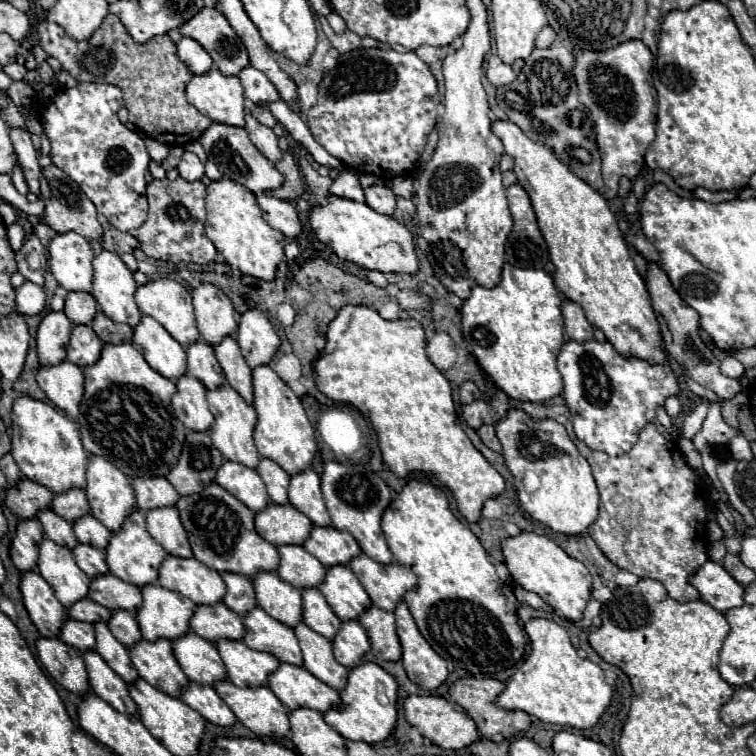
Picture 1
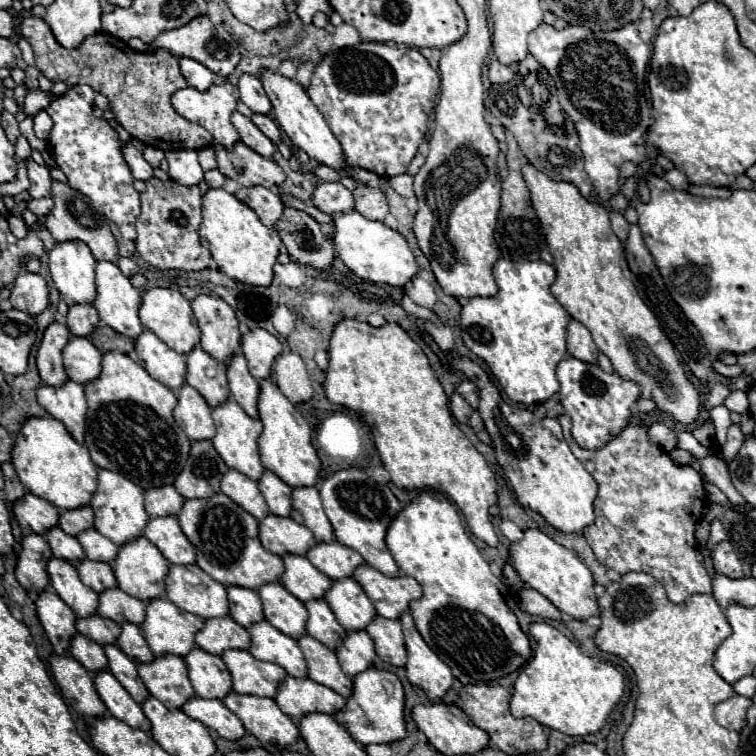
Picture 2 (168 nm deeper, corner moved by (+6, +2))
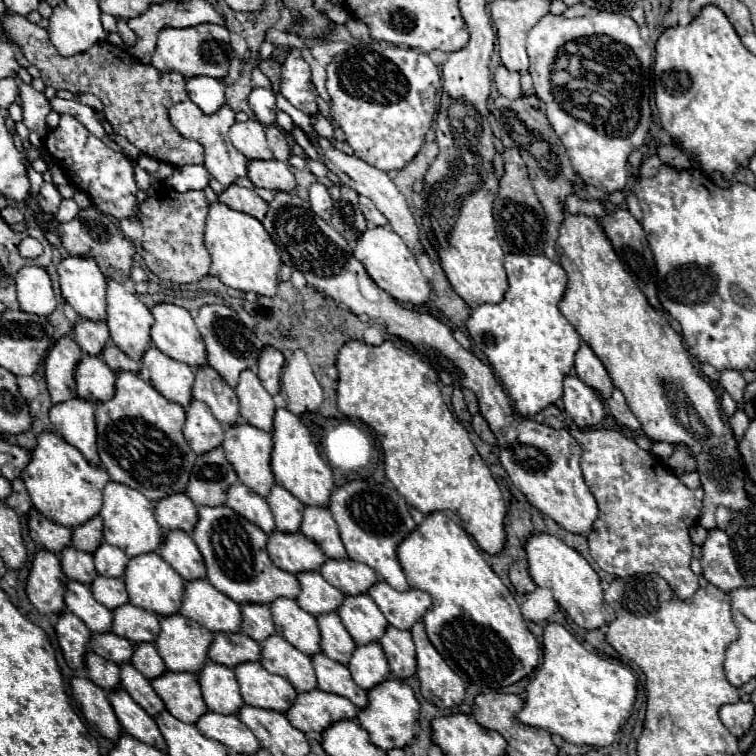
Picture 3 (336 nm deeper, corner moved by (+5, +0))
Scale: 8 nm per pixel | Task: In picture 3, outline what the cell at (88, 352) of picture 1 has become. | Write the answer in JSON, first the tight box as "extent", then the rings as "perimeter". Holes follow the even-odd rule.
{"extent":[75,355,115,403],"perimeter":[[[83,355],[75,371],[77,395],[89,403],[105,403],[115,395],[115,373],[99,357]]]}

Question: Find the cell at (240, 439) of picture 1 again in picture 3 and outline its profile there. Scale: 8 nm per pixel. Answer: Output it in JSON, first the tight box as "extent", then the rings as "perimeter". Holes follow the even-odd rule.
{"extent":[223,423,273,497],"perimeter":[[[237,423],[229,429],[225,429],[225,441],[223,441],[223,449],[227,459],[231,461],[231,465],[235,467],[239,481],[243,485],[247,485],[251,491],[255,491],[261,497],[267,497],[271,487],[273,487],[273,471],[271,471],[271,451],[273,451],[273,441],[271,441],[271,433],[265,433],[257,427],[251,427],[247,423]]]}

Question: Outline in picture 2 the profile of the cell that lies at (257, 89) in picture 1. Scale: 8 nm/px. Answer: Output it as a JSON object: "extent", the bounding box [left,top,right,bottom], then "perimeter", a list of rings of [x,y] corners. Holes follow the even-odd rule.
{"extent":[238,73,272,115],"perimeter":[[[248,73],[240,75],[238,91],[240,91],[240,101],[244,105],[248,105],[254,113],[268,115],[268,111],[272,109],[270,99],[268,99],[268,95],[266,95],[266,91],[264,91],[264,87],[262,87],[262,83],[260,83],[258,77],[248,75]]]}

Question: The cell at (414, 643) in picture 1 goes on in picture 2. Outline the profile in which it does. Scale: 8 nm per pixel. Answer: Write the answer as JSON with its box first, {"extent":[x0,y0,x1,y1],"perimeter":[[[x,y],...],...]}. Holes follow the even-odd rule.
{"extent":[400,611,454,699],"perimeter":[[[408,611],[400,615],[400,623],[406,641],[406,653],[408,653],[408,661],[406,661],[408,681],[420,687],[430,699],[442,697],[454,679],[450,667],[444,661],[440,661],[438,655],[424,643]]]}

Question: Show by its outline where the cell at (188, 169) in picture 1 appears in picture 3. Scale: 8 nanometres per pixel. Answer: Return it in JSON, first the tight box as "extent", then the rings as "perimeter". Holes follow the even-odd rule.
{"extent":[167,165,209,191],"perimeter":[[[185,165],[177,167],[173,177],[167,183],[175,191],[193,191],[193,189],[205,189],[209,185],[209,171],[203,165]]]}

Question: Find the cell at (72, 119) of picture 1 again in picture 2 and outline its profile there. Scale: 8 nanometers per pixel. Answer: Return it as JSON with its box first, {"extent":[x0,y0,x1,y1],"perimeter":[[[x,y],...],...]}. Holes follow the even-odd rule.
{"extent":[46,85,140,225],"perimeter":[[[74,85],[64,95],[56,97],[46,113],[52,117],[54,125],[48,137],[50,153],[70,183],[86,197],[90,197],[94,209],[108,217],[116,225],[132,225],[140,215],[140,197],[134,189],[134,177],[124,161],[122,141],[118,133],[110,127],[104,117],[96,117],[96,91],[90,85]]]}

